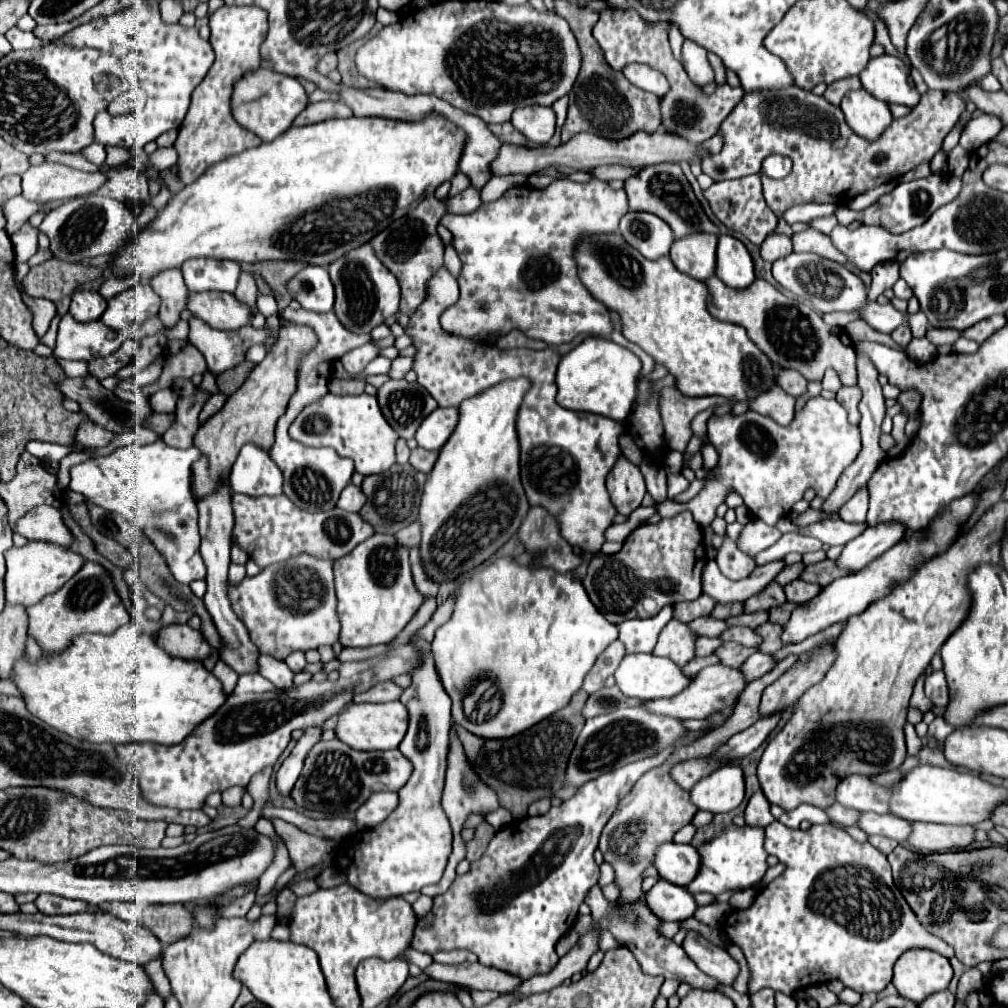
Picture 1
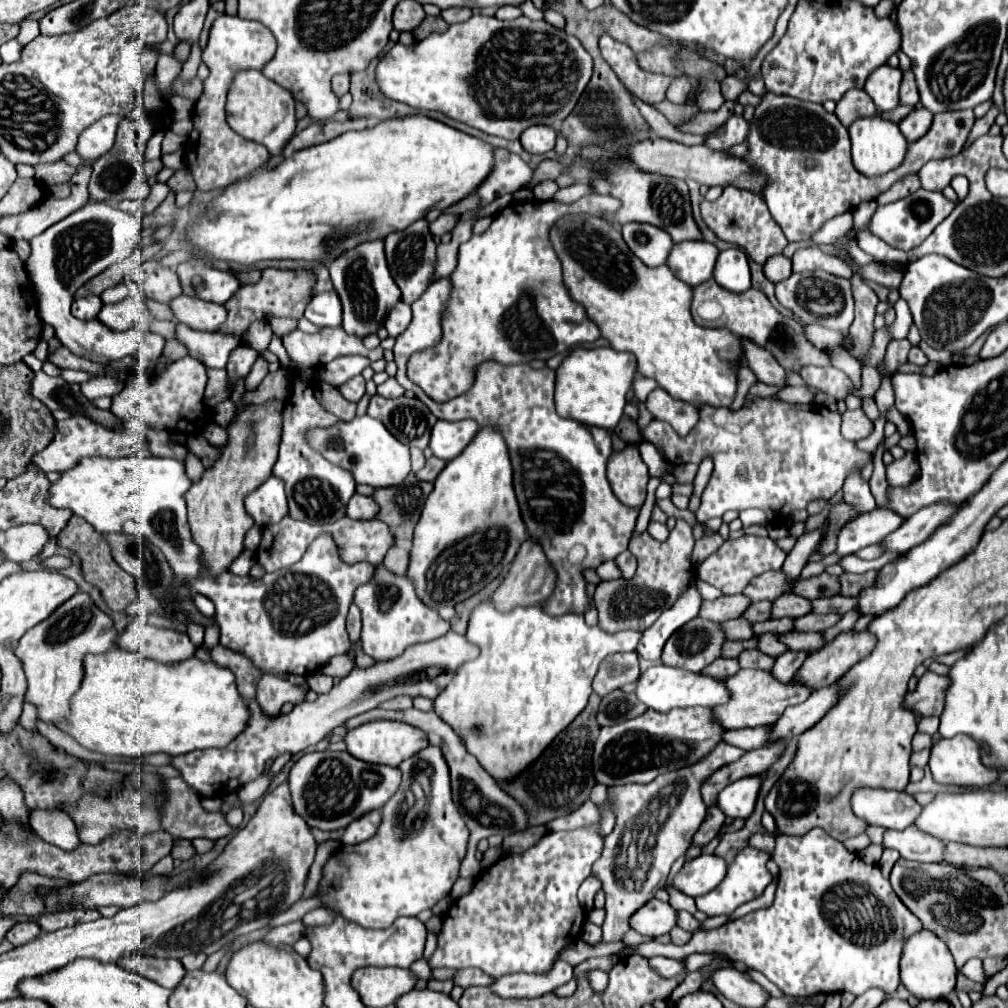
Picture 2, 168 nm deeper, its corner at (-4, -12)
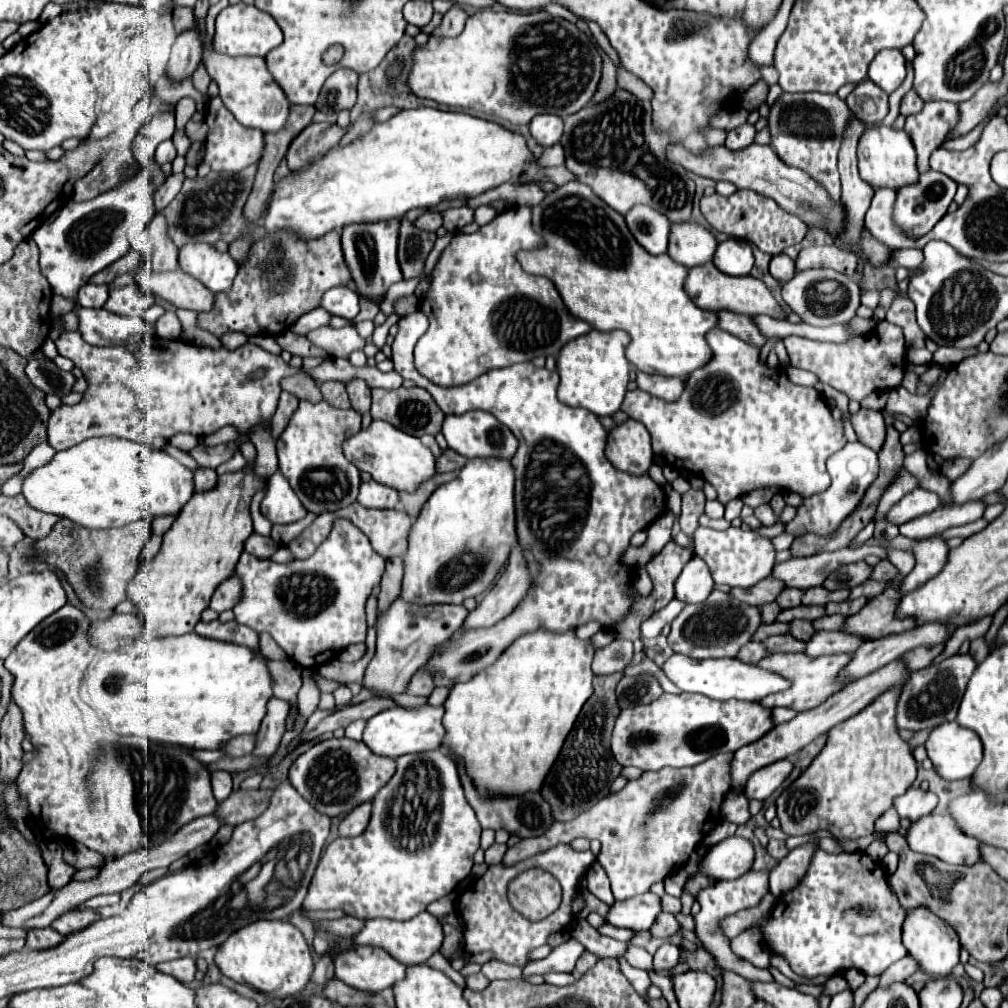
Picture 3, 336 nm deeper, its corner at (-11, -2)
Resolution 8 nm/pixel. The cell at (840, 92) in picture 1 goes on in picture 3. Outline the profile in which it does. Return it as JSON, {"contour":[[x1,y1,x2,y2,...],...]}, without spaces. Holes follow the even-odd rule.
{"contour":[[870,80,860,82,860,86,846,98,846,104,864,124,876,124,888,114,888,94]]}

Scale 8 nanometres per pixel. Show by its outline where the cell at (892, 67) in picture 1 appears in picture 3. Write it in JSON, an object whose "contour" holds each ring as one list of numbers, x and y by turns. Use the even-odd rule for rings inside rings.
{"contour":[[882,50,872,60,868,78,884,92,892,94,906,78,906,58,900,50]]}

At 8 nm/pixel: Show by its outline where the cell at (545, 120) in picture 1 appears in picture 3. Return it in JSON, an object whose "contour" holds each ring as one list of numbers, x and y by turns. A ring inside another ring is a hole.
{"contour":[[534,116,530,122,530,134,540,146,554,146,562,136,562,118,558,116]]}

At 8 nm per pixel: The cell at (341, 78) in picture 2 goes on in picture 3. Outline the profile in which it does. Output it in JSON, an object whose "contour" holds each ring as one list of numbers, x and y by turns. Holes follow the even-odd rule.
{"contour":[[336,70,324,82,314,108,322,114,338,114,342,110,350,110,356,104,356,84,358,74,354,74,354,70]]}

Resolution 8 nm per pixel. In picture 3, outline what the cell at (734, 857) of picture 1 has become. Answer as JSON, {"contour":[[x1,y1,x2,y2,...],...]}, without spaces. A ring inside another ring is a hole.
{"contour":[[750,870,744,876,736,878,736,880,722,880,712,888,702,890,702,894,698,894,698,902,700,902,700,912,694,916,694,934,698,938,698,942,704,946,704,950,714,958,714,962,724,968,724,970,734,970,738,974,742,974,744,978,750,980,758,980,758,982,772,982,772,974,764,968,756,968,754,964,750,964,744,958,738,958,732,950,730,950,730,938,726,938,726,934,720,928,720,922,730,916,736,914,738,910,744,908,752,908,758,906,758,902,762,900,762,896,768,892,768,872,756,872]]}

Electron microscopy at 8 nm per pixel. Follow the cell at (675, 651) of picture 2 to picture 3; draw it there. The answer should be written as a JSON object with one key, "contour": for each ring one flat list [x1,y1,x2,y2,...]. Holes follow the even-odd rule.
{"contour":[[712,590,712,594,700,604,688,604,686,610,672,622,672,630,668,634,668,646,676,654,686,654,696,660,706,658,734,658,738,650,752,640,754,632,762,624,760,608,738,602,726,592]]}

